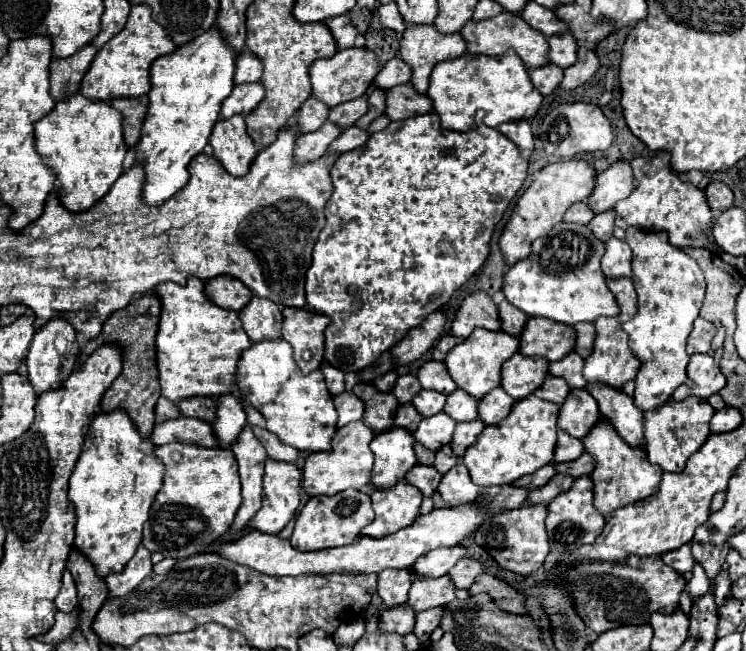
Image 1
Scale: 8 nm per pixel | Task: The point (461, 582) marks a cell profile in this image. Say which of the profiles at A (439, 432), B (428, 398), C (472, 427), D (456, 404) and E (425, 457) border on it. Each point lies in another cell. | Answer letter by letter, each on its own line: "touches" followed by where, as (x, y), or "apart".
A: apart
B: apart
C: apart
D: apart
E: apart

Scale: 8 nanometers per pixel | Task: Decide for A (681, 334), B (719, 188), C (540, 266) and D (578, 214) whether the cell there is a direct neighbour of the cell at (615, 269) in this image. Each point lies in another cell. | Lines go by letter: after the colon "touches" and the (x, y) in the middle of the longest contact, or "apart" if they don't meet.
A: touches (631, 258)
B: apart
C: touches (603, 257)
D: apart

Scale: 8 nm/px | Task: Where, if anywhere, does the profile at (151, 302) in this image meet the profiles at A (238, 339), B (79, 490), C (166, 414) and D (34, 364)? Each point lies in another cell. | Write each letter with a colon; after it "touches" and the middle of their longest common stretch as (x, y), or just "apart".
A: touches (155, 341)
B: touches (129, 416)
C: touches (154, 409)
D: touches (78, 350)

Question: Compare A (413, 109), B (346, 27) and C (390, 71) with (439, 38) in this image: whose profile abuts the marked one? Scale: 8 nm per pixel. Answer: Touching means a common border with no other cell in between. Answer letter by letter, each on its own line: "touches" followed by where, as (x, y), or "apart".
A: touches (415, 89)
B: apart
C: touches (407, 64)

